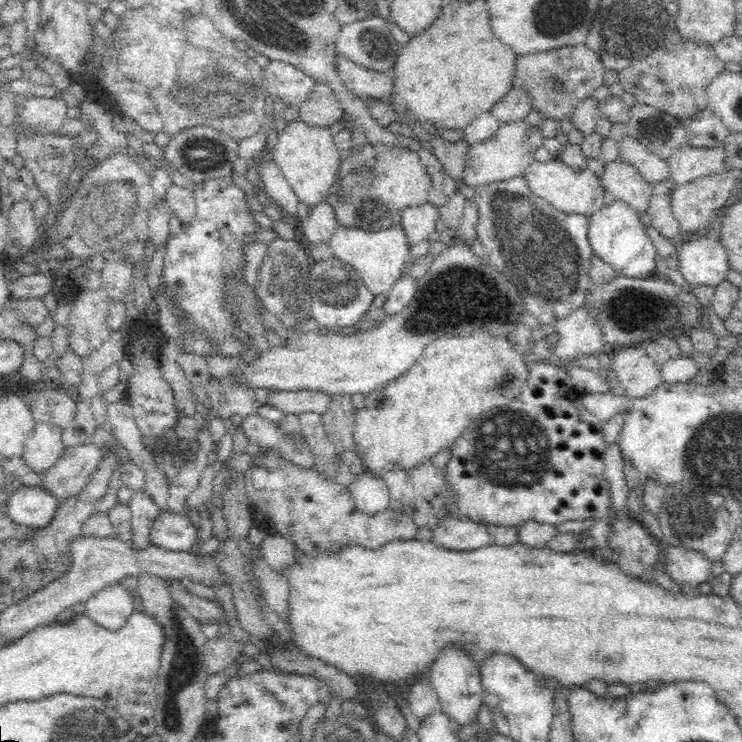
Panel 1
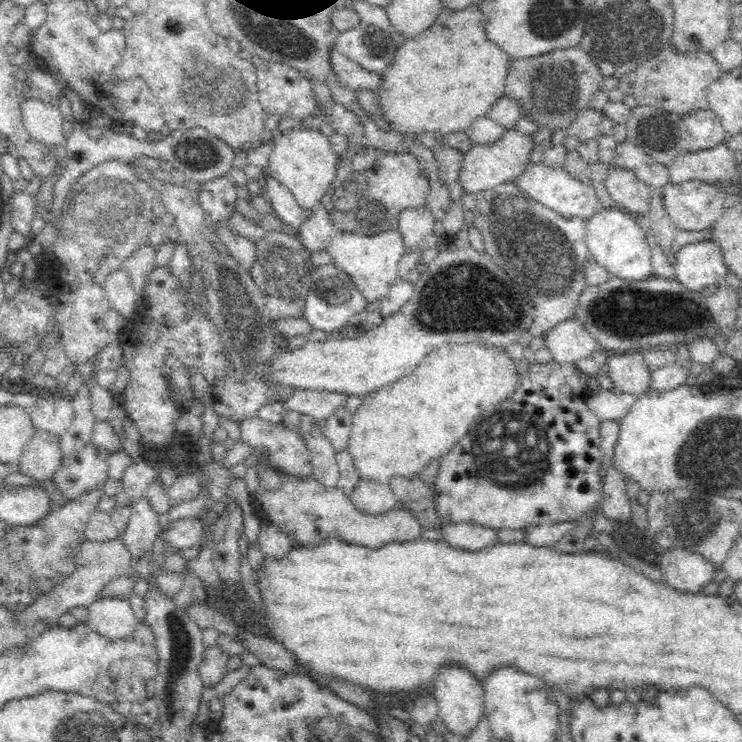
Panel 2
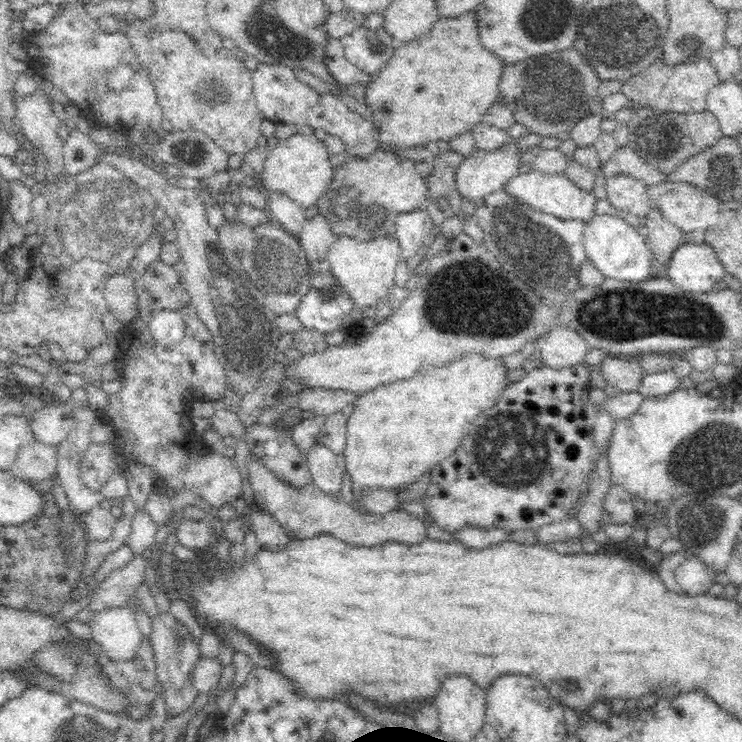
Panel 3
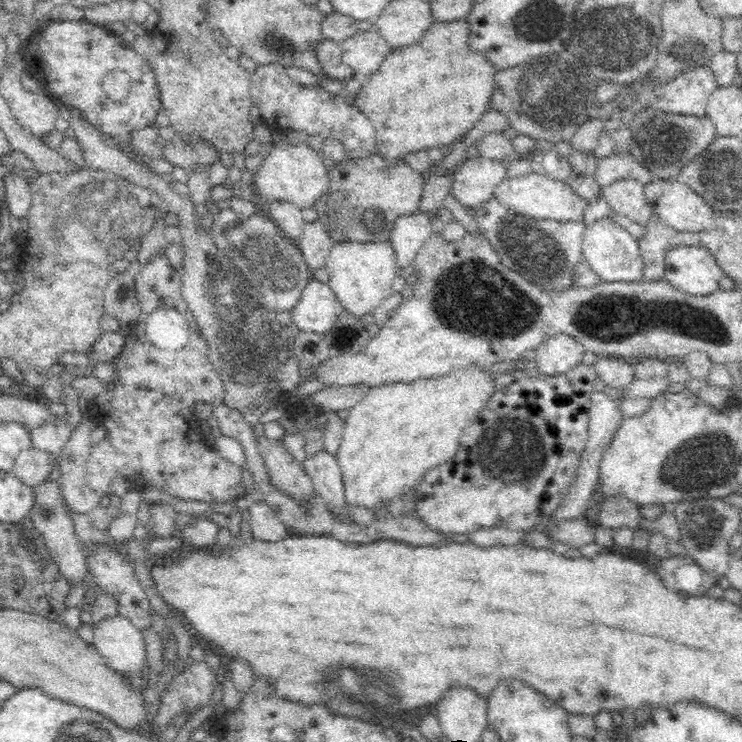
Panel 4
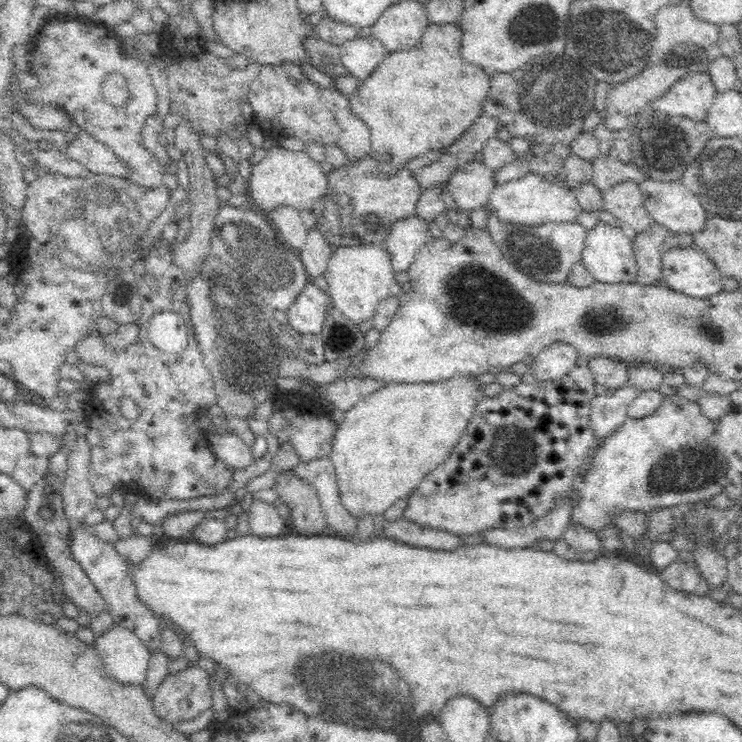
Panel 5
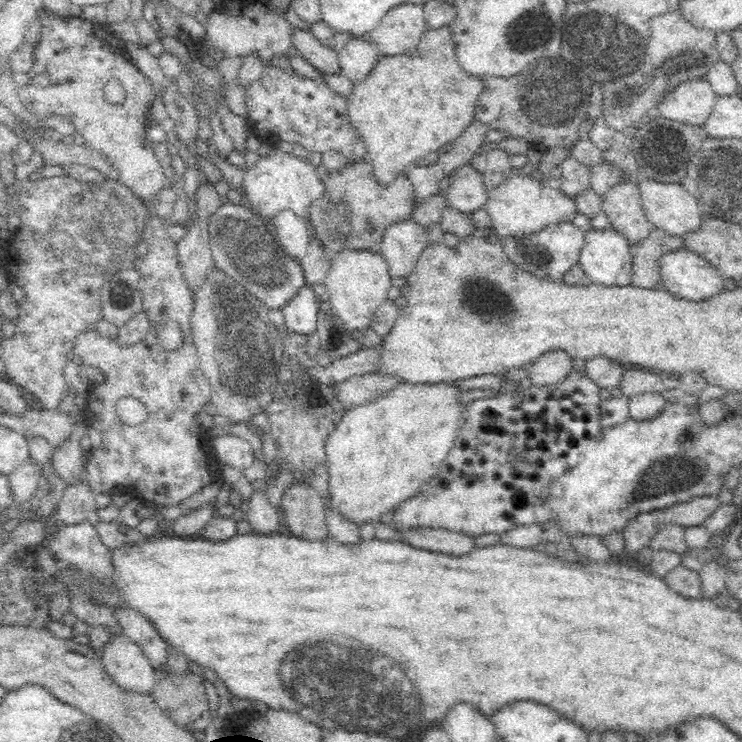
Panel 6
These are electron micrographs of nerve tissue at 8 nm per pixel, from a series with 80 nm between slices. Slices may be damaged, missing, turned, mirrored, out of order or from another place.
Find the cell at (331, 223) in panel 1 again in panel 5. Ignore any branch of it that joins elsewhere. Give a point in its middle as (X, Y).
(316, 253)

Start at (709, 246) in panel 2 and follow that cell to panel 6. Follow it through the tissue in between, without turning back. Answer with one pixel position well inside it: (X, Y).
(683, 273)

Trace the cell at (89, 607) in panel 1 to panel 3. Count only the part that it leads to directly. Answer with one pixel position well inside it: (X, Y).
(116, 627)

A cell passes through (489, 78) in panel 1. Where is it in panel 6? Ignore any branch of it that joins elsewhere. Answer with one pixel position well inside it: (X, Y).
(414, 105)

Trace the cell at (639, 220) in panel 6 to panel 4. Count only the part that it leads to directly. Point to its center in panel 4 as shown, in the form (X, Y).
(627, 197)

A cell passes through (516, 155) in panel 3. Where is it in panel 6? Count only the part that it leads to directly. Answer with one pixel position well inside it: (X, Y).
(467, 193)

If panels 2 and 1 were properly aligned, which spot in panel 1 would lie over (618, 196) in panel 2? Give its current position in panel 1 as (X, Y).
(618, 196)

